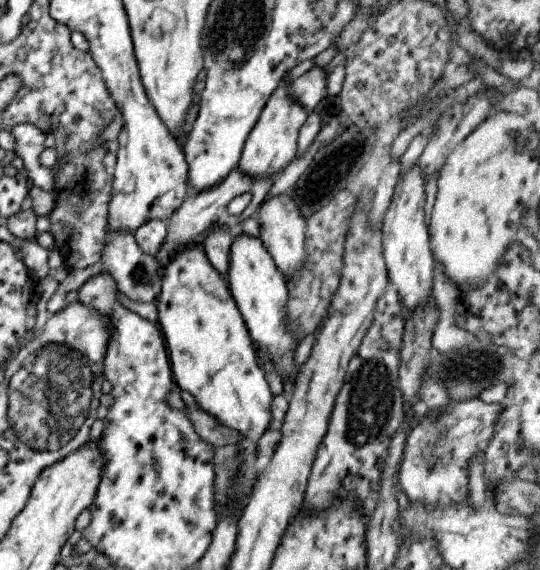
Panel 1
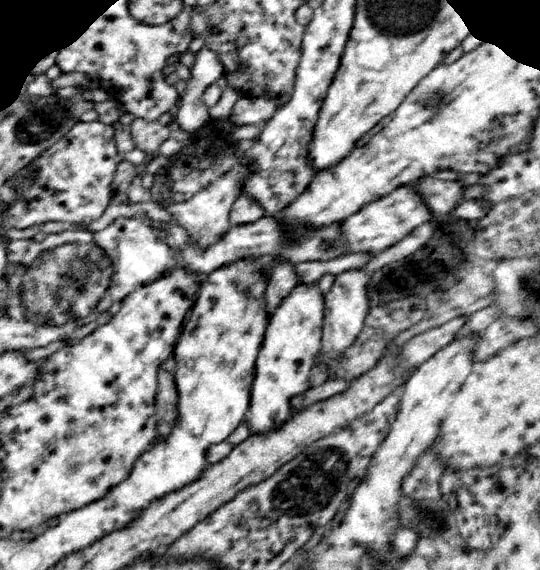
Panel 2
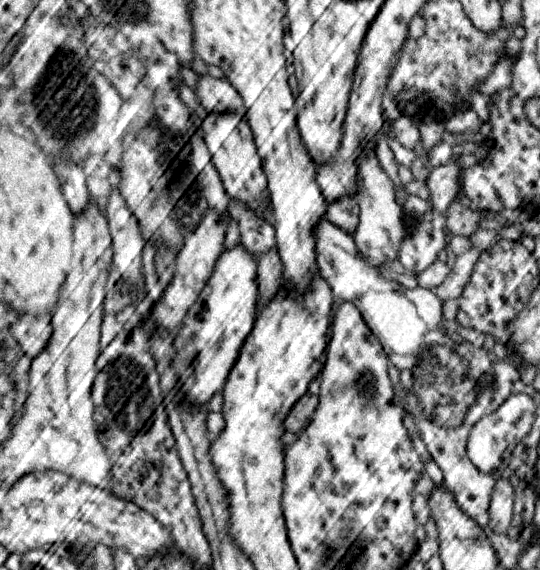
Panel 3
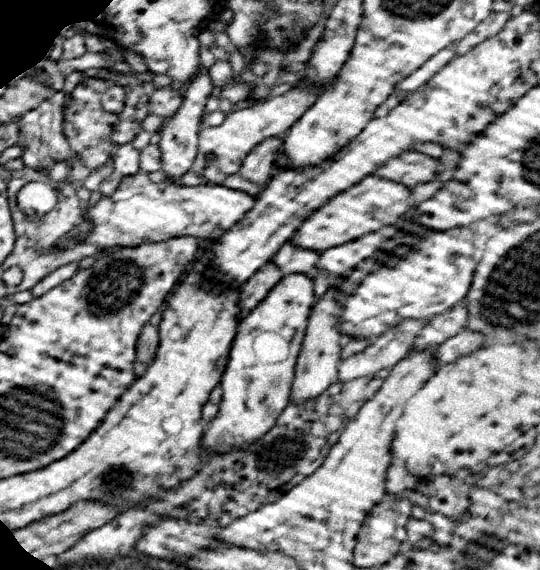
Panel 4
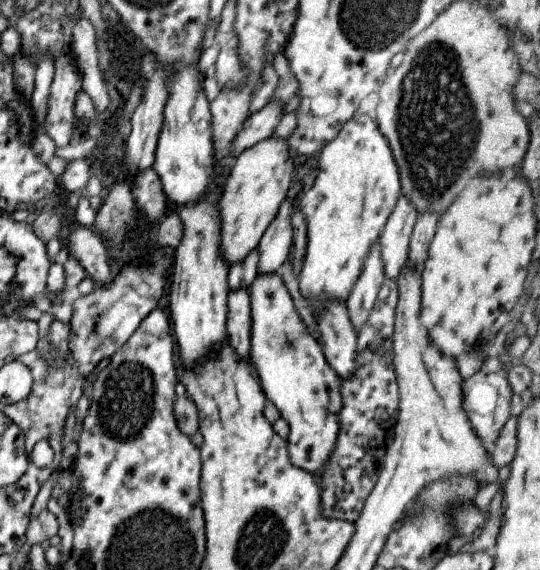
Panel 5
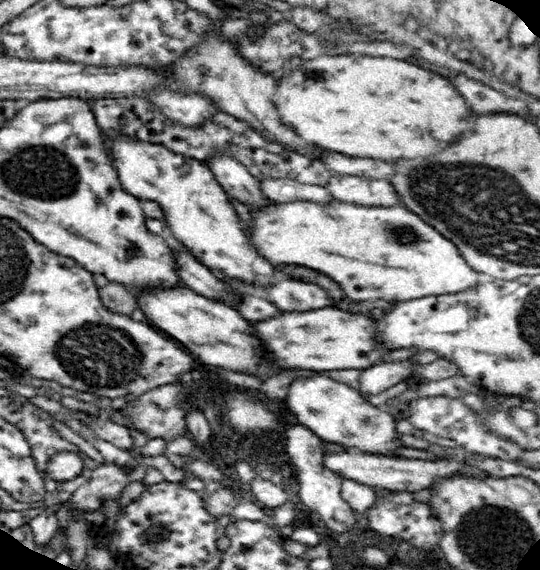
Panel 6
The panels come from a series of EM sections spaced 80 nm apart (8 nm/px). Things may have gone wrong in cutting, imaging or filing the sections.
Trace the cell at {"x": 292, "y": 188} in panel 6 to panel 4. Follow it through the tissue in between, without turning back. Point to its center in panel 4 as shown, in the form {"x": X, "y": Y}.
{"x": 387, "y": 349}

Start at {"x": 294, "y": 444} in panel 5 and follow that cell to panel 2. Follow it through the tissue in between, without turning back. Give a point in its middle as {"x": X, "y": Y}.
{"x": 291, "y": 345}

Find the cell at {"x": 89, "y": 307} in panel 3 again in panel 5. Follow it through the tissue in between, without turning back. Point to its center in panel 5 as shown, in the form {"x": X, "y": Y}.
{"x": 432, "y": 440}

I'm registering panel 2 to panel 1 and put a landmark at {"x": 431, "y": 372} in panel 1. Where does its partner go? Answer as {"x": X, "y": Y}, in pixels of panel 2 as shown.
{"x": 383, "y": 494}

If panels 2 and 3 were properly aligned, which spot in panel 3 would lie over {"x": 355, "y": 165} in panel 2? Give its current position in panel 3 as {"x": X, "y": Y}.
{"x": 289, "y": 116}

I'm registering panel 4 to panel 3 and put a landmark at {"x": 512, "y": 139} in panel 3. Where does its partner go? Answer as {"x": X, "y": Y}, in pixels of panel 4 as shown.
{"x": 179, "y": 3}

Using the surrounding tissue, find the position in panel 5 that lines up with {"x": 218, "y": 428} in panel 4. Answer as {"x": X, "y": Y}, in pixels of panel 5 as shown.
{"x": 298, "y": 436}

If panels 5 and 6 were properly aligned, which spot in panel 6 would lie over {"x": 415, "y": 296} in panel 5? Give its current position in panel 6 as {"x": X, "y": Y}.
{"x": 327, "y": 152}

